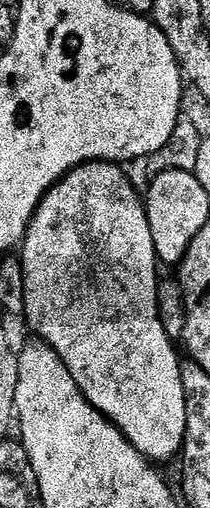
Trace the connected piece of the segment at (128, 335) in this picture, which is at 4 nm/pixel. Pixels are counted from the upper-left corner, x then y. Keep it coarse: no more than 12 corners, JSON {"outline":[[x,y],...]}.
{"outline":[[69,170],[20,247],[26,324],[151,463],[186,435],[146,203]]}

